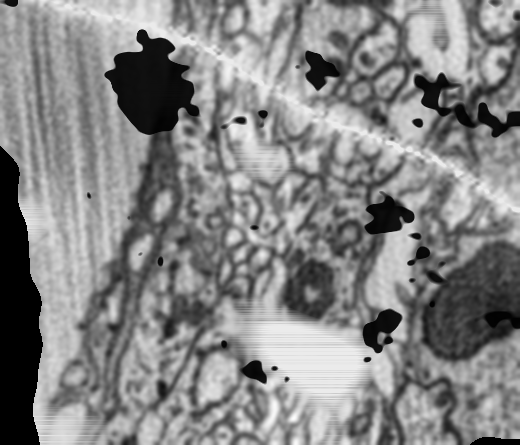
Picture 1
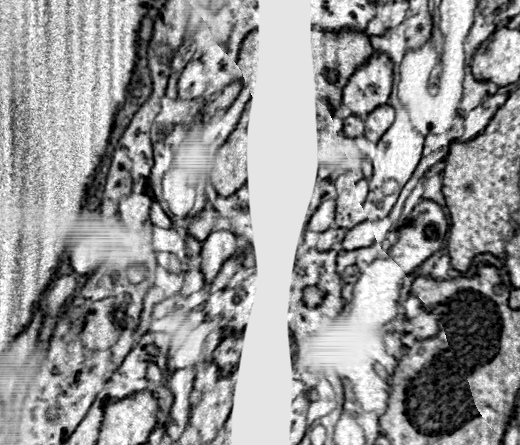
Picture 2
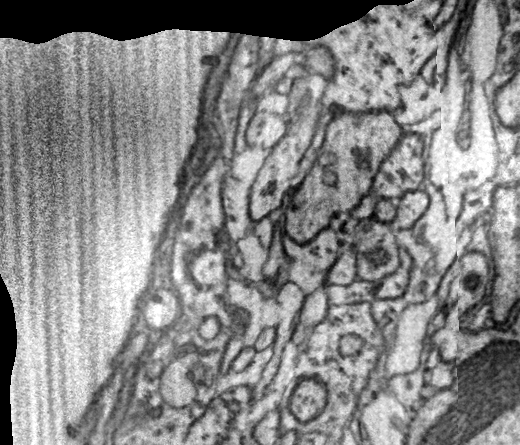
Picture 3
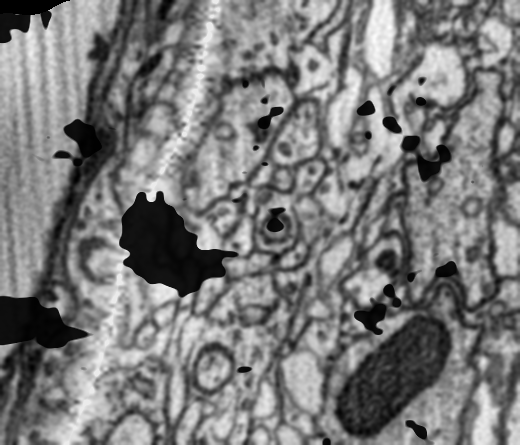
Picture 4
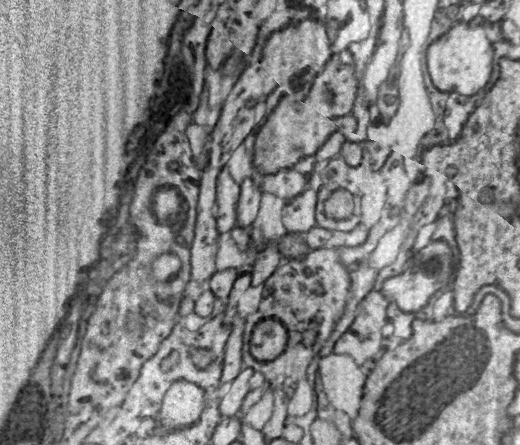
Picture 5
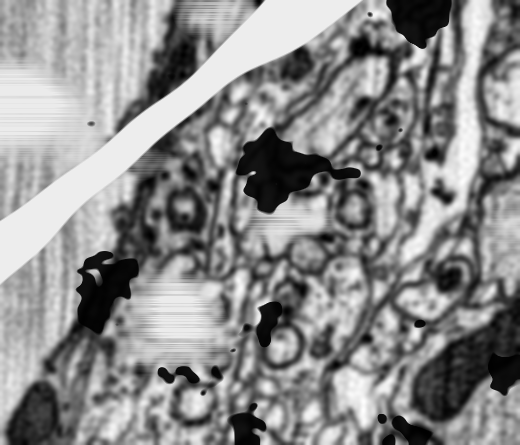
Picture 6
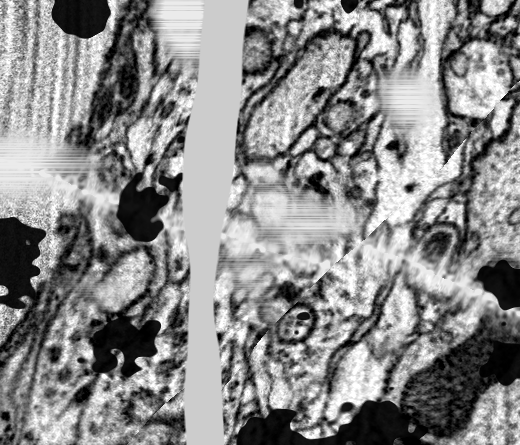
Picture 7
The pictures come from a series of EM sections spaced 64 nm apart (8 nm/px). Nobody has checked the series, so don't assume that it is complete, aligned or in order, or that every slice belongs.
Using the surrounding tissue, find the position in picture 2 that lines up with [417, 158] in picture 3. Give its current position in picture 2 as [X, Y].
[386, 74]

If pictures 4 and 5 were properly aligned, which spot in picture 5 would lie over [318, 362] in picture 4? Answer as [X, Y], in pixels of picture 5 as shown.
[357, 361]

